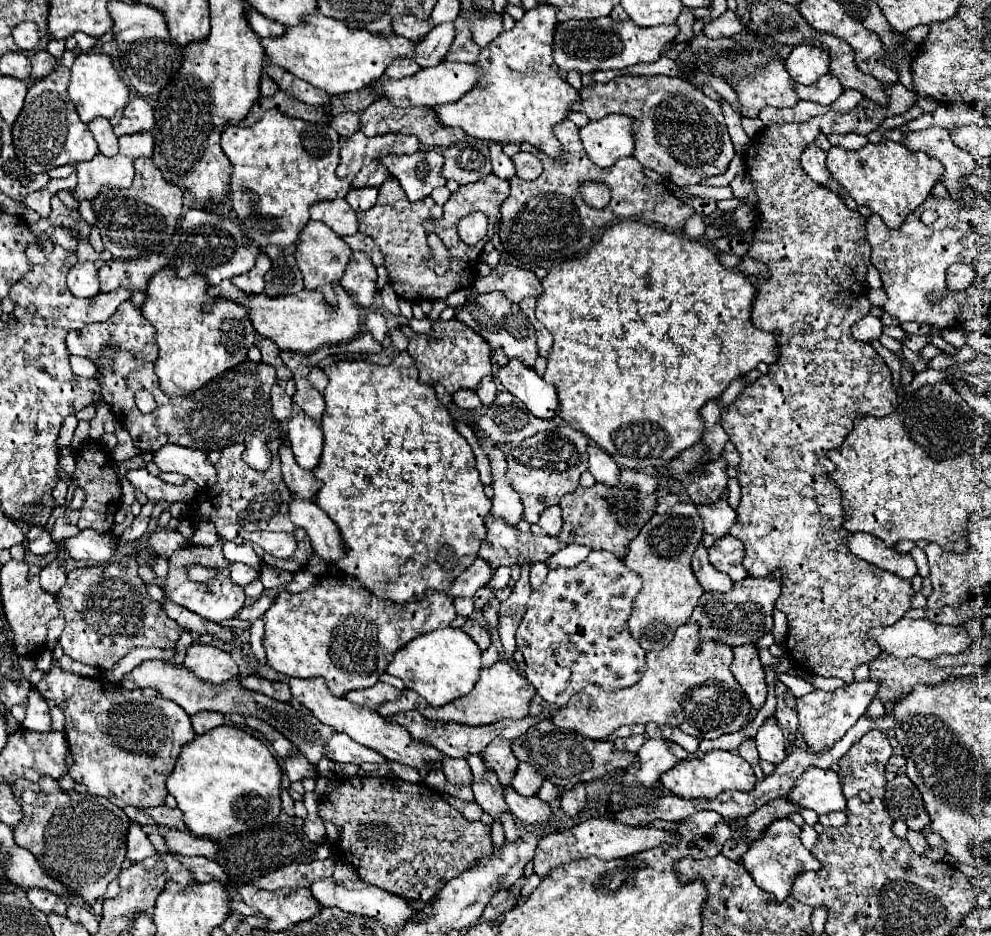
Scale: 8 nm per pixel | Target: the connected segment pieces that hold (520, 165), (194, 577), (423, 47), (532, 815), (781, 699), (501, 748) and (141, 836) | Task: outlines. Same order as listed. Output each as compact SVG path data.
M518 152L512 156L512 162L516 166L516 176L522 180L536 180L542 174L542 162L530 152Z
M190 564L186 568L186 574L192 582L210 582L212 578L216 578L218 568L208 568L208 566L202 566L202 564Z
M446 22L446 24L434 26L418 44L418 54L416 54L418 66L420 68L438 66L444 60L446 52L450 50L452 40L454 40L454 24Z
M502 786L502 794L510 812L526 824L542 824L550 816L550 806L538 796L520 796L512 786Z
M782 682L776 684L776 698L778 698L778 704L776 704L776 720L780 724L782 730L788 730L788 732L796 732L798 730L798 712L796 708L790 708L786 704L786 686Z
M494 738L490 746L484 750L486 764L498 774L500 784L510 784L510 778L514 776L514 770L518 768L518 758L512 752L512 742L506 738Z
M132 824L128 830L128 860L132 864L142 862L148 856L158 854L156 848L150 844L146 832L142 832L142 828L138 824Z

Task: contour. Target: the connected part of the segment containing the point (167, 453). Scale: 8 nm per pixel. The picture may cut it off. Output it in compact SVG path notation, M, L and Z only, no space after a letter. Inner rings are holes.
M166 444L154 452L154 462L162 472L178 472L192 478L200 488L216 482L216 470L200 450Z

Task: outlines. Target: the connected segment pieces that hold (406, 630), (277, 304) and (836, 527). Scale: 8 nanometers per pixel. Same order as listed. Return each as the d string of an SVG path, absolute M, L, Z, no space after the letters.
M322 574L304 592L290 594L290 592L282 590L276 596L276 604L272 604L264 614L264 622L266 622L264 648L266 648L268 664L276 672L294 676L294 678L322 676L334 696L344 696L348 690L374 686L378 682L380 674L386 672L386 666L398 648L402 648L416 636L434 632L438 628L446 628L450 624L450 620L454 620L454 618L456 618L454 606L450 602L450 598L446 598L444 592L432 590L422 600L408 602L408 604L396 604L390 600L376 598L366 588L362 588L356 578Z
M334 284L334 294L338 298L336 306L330 306L326 302L320 288L302 290L300 294L290 294L282 298L266 298L266 294L258 294L252 300L244 300L242 304L250 308L254 330L260 336L276 342L280 350L294 350L306 354L328 342L350 342L362 330L360 316L364 308L358 306L340 284Z
M900 82L896 84L884 84L886 88L886 94L888 94L888 106L882 106L870 98L862 98L858 102L856 108L848 110L848 112L826 112L822 116L814 116L806 122L790 122L790 124L768 124L752 142L750 146L746 148L746 154L744 154L744 166L746 166L746 172L750 174L750 178L754 180L756 188L758 188L758 198L760 198L760 204L758 204L758 214L760 214L760 226L754 234L754 242L748 250L748 256L750 258L756 258L758 262L766 264L770 274L772 274L772 280L764 282L760 280L758 284L758 298L754 302L754 308L752 308L752 324L760 330L766 330L766 332L774 332L778 330L780 332L780 338L778 338L778 346L780 346L780 358L776 364L770 366L768 374L764 378L758 378L754 384L750 384L730 406L726 406L726 410L722 410L722 426L728 434L728 438L734 442L736 450L742 454L742 462L738 466L738 480L740 480L740 486L742 486L742 500L736 508L736 522L734 526L730 528L730 534L734 538L738 538L742 544L744 544L744 560L742 560L742 566L746 568L748 576L752 578L766 578L766 576L772 576L772 574L780 574L780 580L782 580L782 594L780 598L776 600L776 608L780 612L786 614L788 618L788 638L786 638L786 648L788 652L792 652L790 656L796 656L796 662L798 662L798 668L802 668L804 672L810 672L810 674L818 674L818 676L832 676L832 678L842 678L846 684L854 682L854 668L860 666L860 664L868 664L870 658L876 658L880 654L878 646L874 646L874 642L870 642L866 638L868 630L874 628L874 626L888 626L888 624L894 624L896 620L900 620L904 616L906 610L910 610L910 598L914 594L912 586L910 586L910 580L904 580L892 572L886 572L858 556L854 556L846 546L844 546L844 530L842 530L842 524L844 522L844 511L842 508L842 496L840 496L840 490L830 482L828 474L832 470L836 470L836 466L828 460L826 452L840 446L842 440L846 438L846 434L852 430L852 422L854 418L860 418L860 416L888 416L894 412L896 404L898 404L898 392L896 392L896 386L892 382L892 372L890 368L886 366L884 358L878 356L874 352L874 348L866 342L858 342L852 338L850 334L850 326L864 318L868 314L868 310L872 308L868 298L866 298L866 290L868 290L868 284L864 280L866 276L866 268L870 264L870 244L866 242L866 220L862 218L862 214L858 210L850 210L842 198L836 198L836 194L828 188L822 188L818 186L816 182L810 182L810 178L806 178L806 172L802 170L802 164L800 164L800 154L816 140L816 136L820 134L864 134L868 136L872 130L876 130L886 118L890 116L896 116L896 114L902 114L906 112L910 106L914 106L916 98L910 90L906 90Z

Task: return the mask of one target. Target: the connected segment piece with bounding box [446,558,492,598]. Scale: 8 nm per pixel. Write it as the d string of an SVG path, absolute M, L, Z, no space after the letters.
M480 558L468 568L464 570L452 584L450 584L450 590L446 592L450 598L472 598L474 592L480 588L480 586L486 586L488 580L492 578L492 570L490 566L486 566L486 562L482 562Z

